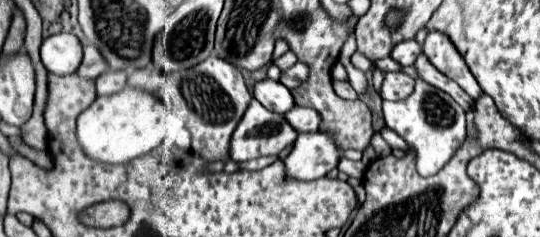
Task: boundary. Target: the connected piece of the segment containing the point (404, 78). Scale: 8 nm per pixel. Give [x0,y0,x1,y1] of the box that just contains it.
[381,72,415,100]

